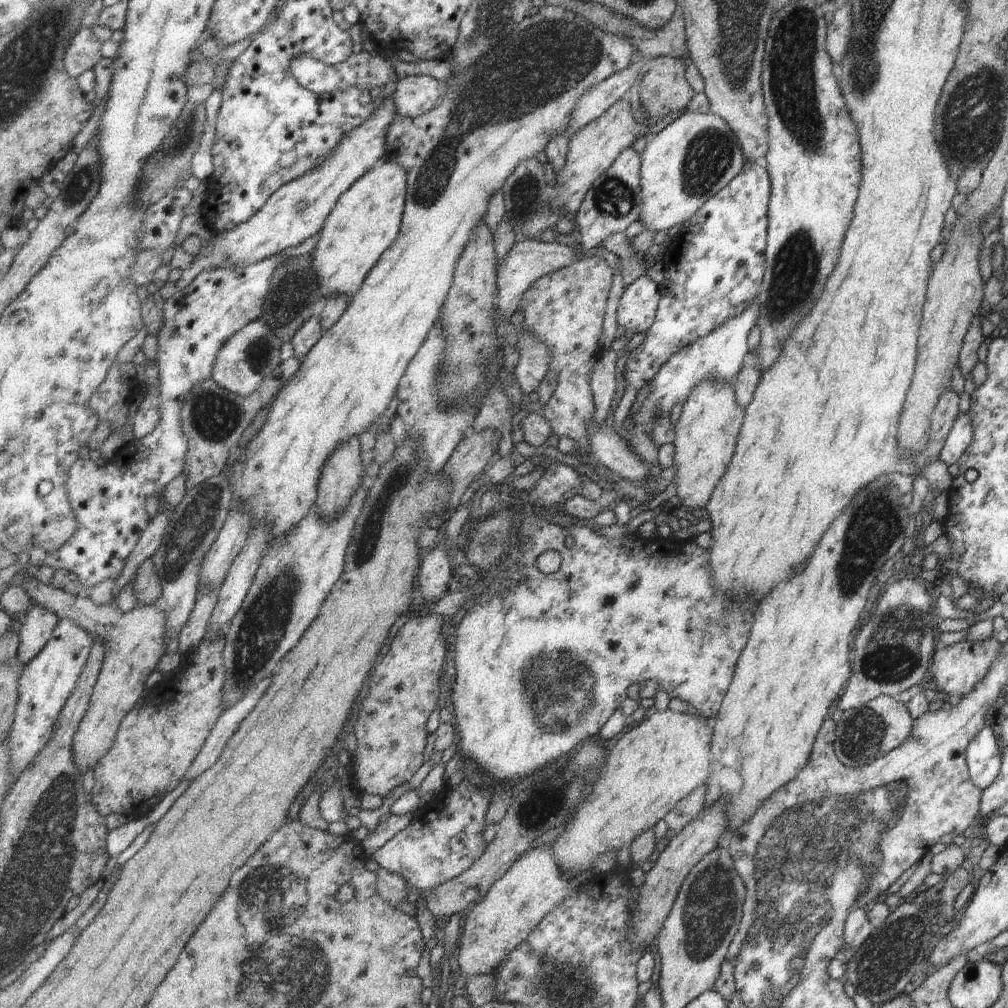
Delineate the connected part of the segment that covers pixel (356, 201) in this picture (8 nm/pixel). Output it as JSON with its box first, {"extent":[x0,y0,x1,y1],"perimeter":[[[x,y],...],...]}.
{"extent":[314,162,409,300],"perimeter":[[[383,162],[364,178],[361,178],[350,190],[346,191],[337,204],[335,211],[328,219],[327,226],[321,232],[321,239],[314,248],[314,268],[318,273],[321,291],[328,300],[336,295],[354,298],[363,287],[365,280],[371,275],[380,259],[387,254],[403,231],[407,198],[409,195],[409,176],[407,170],[398,163]]]}

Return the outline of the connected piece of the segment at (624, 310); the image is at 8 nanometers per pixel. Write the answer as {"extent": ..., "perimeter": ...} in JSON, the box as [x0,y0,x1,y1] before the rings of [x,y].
{"extent":[618,275,663,335],"perimeter":[[[647,275],[625,288],[618,308],[621,329],[631,335],[650,332],[658,319],[663,293],[661,286]]]}

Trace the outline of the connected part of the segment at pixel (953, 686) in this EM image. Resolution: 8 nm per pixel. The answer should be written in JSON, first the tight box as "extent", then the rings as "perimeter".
{"extent":[927,642,1001,696],"perimeter":[[[989,642],[985,644],[960,643],[946,646],[943,650],[936,651],[933,662],[929,668],[927,678],[932,680],[933,689],[937,689],[941,695],[966,696],[974,690],[974,686],[988,674],[988,668],[994,664],[994,658],[998,656],[1001,645]]]}

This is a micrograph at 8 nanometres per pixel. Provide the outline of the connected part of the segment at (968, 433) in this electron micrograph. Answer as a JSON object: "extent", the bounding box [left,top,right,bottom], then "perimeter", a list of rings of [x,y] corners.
{"extent":[939,413,973,467],"perimeter":[[[966,413],[953,422],[953,427],[950,429],[944,446],[939,452],[939,461],[944,462],[948,467],[958,463],[958,460],[966,452],[972,439],[973,430],[971,420]]]}

